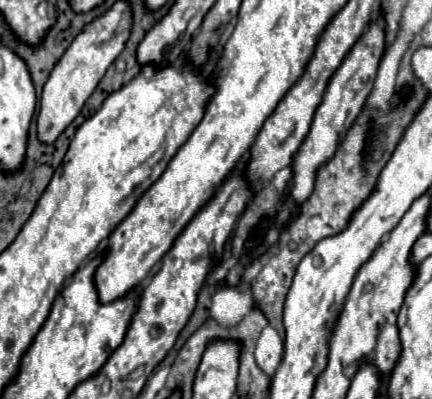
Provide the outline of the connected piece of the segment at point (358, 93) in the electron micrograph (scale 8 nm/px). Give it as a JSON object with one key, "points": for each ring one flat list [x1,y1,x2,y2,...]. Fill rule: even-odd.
{"points":[[377,18,375,22,369,24,369,30,357,40,357,44,351,48,351,52,345,56,343,64,337,68,337,72,331,76,329,86,323,94,323,102,319,104,311,130,305,138,305,142,301,144,301,148,297,150,295,158,293,158,293,184,289,186,291,198,293,202,299,206,301,202,307,200,307,196,311,194,311,188,315,184,315,172,321,164,325,164,337,150,337,146,341,144,341,140,345,138,347,130,351,128,351,124,357,120,357,116,361,114,361,108,367,100,367,96,371,94,373,82,375,82,375,72,379,68,379,60,385,52,385,34,383,34,383,20]]}

